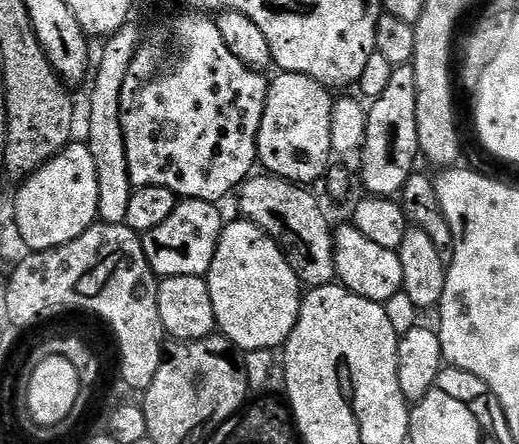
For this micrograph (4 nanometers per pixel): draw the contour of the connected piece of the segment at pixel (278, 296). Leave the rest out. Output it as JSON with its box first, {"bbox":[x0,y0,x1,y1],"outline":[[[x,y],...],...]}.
{"bbox":[207,220,303,352],"outline":[[[253,220],[241,221],[222,229],[207,275],[217,330],[238,351],[273,352],[284,347],[299,320],[303,283],[272,233],[249,222]]]}

